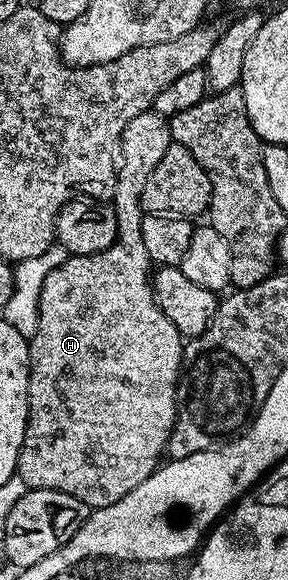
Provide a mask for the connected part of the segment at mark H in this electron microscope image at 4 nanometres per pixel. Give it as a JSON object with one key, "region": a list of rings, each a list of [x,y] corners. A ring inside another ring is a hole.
{"region":[[[116,242],[110,244],[105,250],[94,252],[88,256],[68,255],[65,262],[61,262],[47,275],[39,294],[39,321],[37,330],[29,337],[31,350],[31,377],[27,387],[27,425],[25,426],[25,438],[19,451],[18,474],[26,482],[28,489],[44,488],[45,490],[57,490],[85,502],[88,509],[113,506],[129,490],[141,486],[145,478],[155,473],[160,467],[161,459],[167,450],[167,444],[171,441],[171,432],[175,429],[175,421],[181,407],[181,369],[183,367],[184,337],[179,335],[177,326],[165,318],[155,300],[153,280],[147,276],[149,261],[145,246],[138,242],[122,244]]]}

